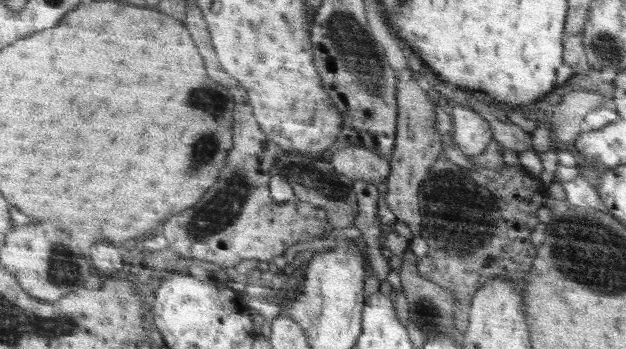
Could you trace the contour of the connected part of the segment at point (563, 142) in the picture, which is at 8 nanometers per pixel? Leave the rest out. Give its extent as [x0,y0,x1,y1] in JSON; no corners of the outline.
[550,91,606,149]

